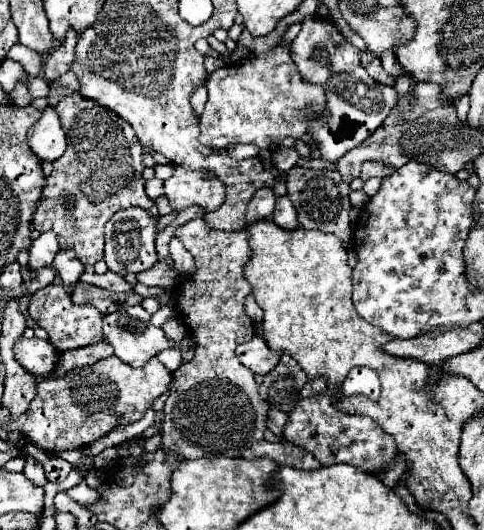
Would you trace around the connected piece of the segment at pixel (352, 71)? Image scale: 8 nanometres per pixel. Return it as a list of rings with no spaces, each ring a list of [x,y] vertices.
[[[306,17],[302,29],[290,45],[290,57],[296,63],[300,75],[308,83],[322,85],[326,91],[326,107],[322,117],[310,119],[308,135],[320,157],[336,163],[350,149],[362,145],[388,117],[390,109],[396,105],[394,87],[376,83],[366,69],[360,65],[360,51],[348,43],[330,19]]]

